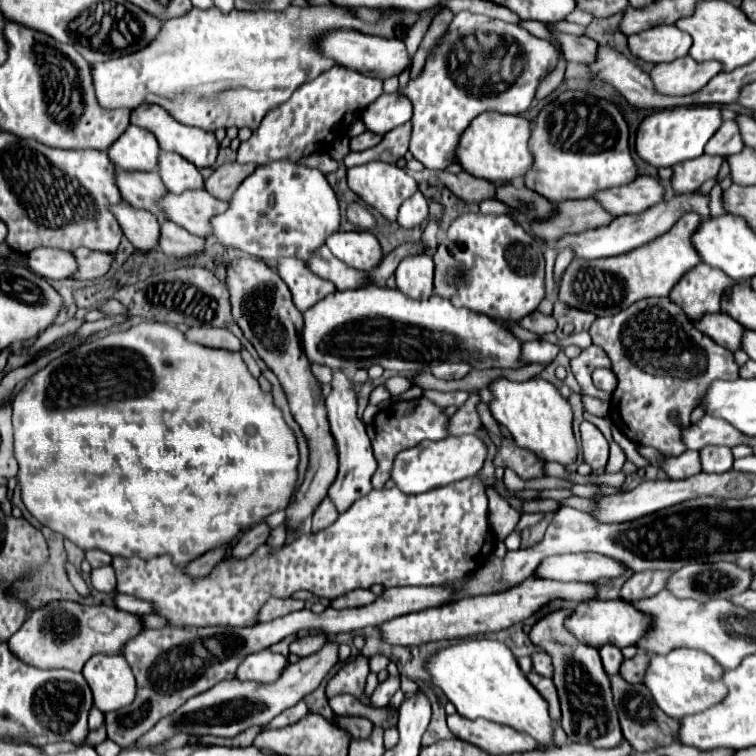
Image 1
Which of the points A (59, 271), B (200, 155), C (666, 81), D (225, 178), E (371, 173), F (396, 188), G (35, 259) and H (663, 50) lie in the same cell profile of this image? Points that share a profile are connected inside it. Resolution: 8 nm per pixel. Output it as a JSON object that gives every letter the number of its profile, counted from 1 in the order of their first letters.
{"A":1,"B":2,"C":3,"D":4,"E":5,"F":5,"G":1,"H":6}

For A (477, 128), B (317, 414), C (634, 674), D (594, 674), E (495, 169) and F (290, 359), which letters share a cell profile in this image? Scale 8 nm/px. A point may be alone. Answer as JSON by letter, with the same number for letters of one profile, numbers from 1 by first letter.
{"A":1,"B":2,"C":3,"D":4,"E":1,"F":2}

